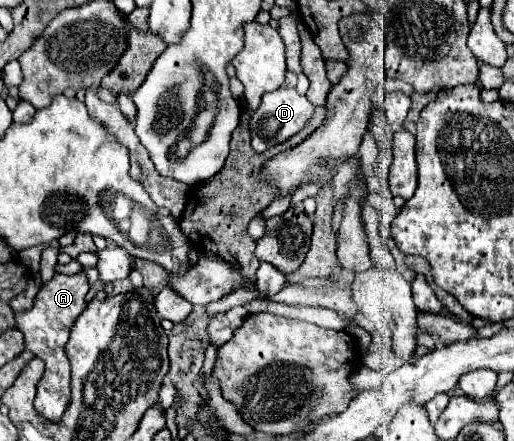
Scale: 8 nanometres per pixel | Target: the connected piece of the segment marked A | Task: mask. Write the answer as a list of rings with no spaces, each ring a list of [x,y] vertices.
[[[80,270],[78,274],[72,274],[72,276],[54,274],[52,280],[46,282],[40,288],[40,292],[36,294],[32,310],[16,314],[18,330],[24,334],[24,340],[26,340],[26,350],[34,352],[34,356],[38,356],[46,362],[46,372],[38,384],[38,394],[36,394],[34,406],[44,418],[48,418],[52,422],[60,420],[60,416],[64,414],[64,410],[68,406],[70,364],[68,364],[68,356],[64,352],[64,344],[68,342],[74,320],[86,308],[86,294],[88,294],[88,278],[86,278],[84,270]]]

